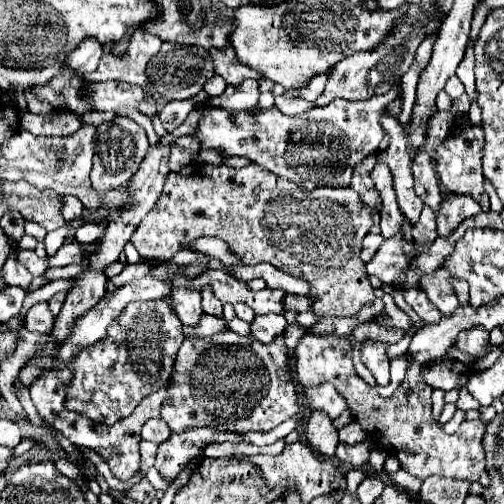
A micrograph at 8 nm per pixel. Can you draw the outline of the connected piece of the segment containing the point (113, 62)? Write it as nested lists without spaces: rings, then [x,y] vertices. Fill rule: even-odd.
[[[137,29],[137,33],[133,33],[133,37],[131,37],[131,43],[129,43],[125,55],[123,57],[115,57],[111,53],[105,53],[101,57],[101,61],[99,61],[99,67],[93,73],[89,73],[89,77],[85,77],[85,81],[117,79],[117,81],[125,81],[125,83],[133,83],[133,85],[143,87],[147,103],[143,103],[139,107],[139,111],[145,117],[153,119],[157,115],[157,109],[153,107],[155,101],[151,97],[151,89],[149,89],[149,83],[147,83],[145,67],[151,61],[151,57],[155,53],[159,53],[161,43],[163,41],[159,37]]]

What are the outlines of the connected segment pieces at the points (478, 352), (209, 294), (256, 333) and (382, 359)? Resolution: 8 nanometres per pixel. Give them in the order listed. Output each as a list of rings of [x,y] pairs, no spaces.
[[[473,327],[467,331],[461,331],[455,347],[463,353],[469,353],[471,357],[479,359],[485,355],[485,349],[489,347],[489,331],[485,331],[483,327]]]
[[[205,287],[201,291],[201,295],[203,295],[203,311],[207,315],[221,315],[223,313],[223,303],[215,297],[215,293],[209,287]]]
[[[269,313],[265,317],[255,317],[251,323],[251,335],[253,335],[253,339],[257,339],[261,343],[273,341],[273,337],[277,337],[277,333],[281,333],[281,315]]]
[[[369,341],[361,349],[361,361],[373,373],[377,385],[389,383],[389,361],[387,361],[387,355],[385,355],[385,347],[387,347],[385,343]]]

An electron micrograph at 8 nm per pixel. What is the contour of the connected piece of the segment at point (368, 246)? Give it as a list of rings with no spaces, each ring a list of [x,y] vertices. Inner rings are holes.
[[[373,233],[365,235],[363,247],[361,247],[361,259],[363,259],[363,263],[369,263],[369,261],[371,261],[371,257],[375,255],[375,251],[381,247],[383,241],[385,241],[385,239],[383,239],[381,235],[373,235]]]

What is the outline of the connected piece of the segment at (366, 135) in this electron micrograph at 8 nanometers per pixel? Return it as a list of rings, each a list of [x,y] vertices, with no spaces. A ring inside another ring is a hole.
[[[401,83],[393,85],[389,93],[369,101],[335,99],[331,105],[311,109],[299,117],[287,117],[275,107],[251,115],[249,111],[229,113],[217,107],[195,105],[195,109],[203,109],[203,117],[197,125],[197,137],[203,141],[203,149],[221,149],[229,157],[249,157],[253,163],[297,183],[303,189],[347,187],[353,167],[369,153],[377,151],[379,141],[385,135],[379,121],[389,115],[389,103],[399,97]]]

